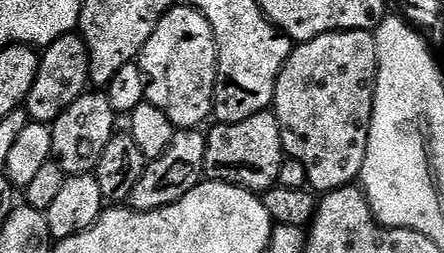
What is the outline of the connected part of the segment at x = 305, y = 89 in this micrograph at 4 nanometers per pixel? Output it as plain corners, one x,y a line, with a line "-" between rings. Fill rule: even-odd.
338,30
298,43
277,78
273,112
281,128
286,157
305,164
307,186
315,192
350,186
363,173
369,128
373,120
373,100
379,75
379,49
369,30

